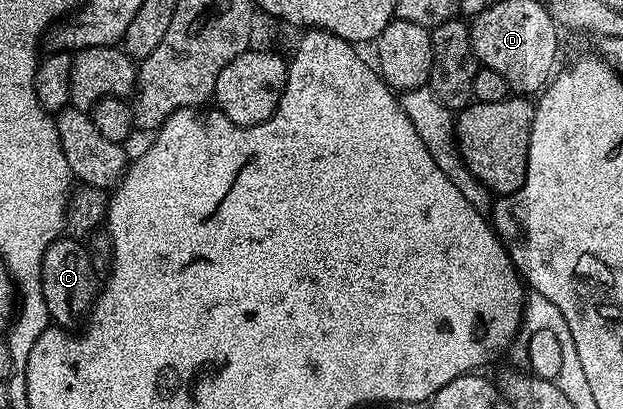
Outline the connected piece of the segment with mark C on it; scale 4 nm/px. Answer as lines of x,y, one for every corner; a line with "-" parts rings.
61,235
45,251
45,259
41,263
41,287
43,288
43,298
45,299
48,318
56,326
68,331
74,330
90,314
91,306
94,305
97,296
95,265
91,262
91,257
87,254
87,249
83,245
86,244
82,240

